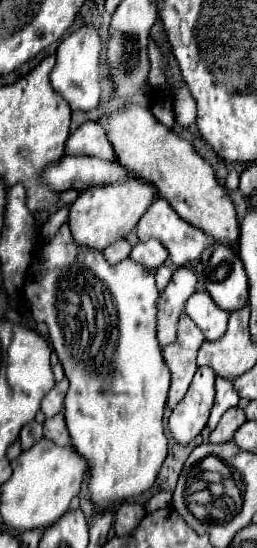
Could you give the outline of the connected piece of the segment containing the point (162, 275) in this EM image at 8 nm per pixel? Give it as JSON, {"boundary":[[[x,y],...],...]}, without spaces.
{"boundary":[[[168,265],[158,267],[158,271],[156,271],[156,285],[158,285],[158,291],[164,291],[164,289],[166,289],[166,285],[170,283],[172,273],[174,273],[174,271],[172,271]]]}

